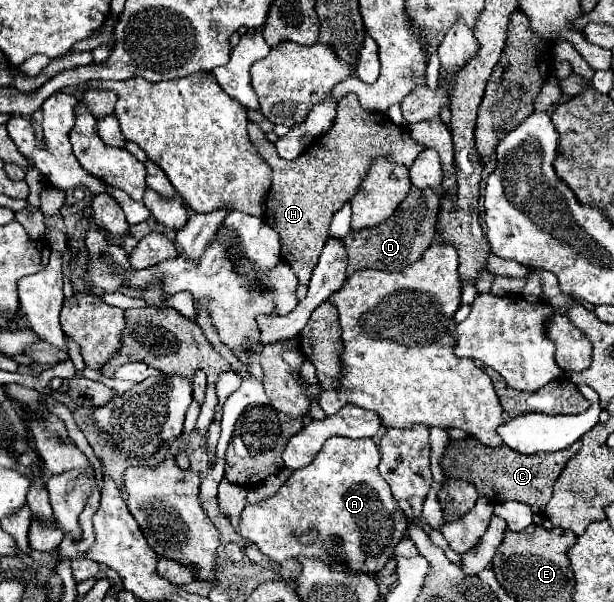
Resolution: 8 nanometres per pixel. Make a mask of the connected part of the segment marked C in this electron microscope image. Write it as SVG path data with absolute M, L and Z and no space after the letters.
M474 437L464 441L450 441L442 455L442 471L452 473L458 479L470 481L482 497L488 497L492 503L502 503L508 499L526 503L532 507L532 513L542 515L546 503L552 497L552 485L562 473L564 465L578 453L580 441L570 445L566 451L542 453L542 455L518 455L510 447L486 447Z

